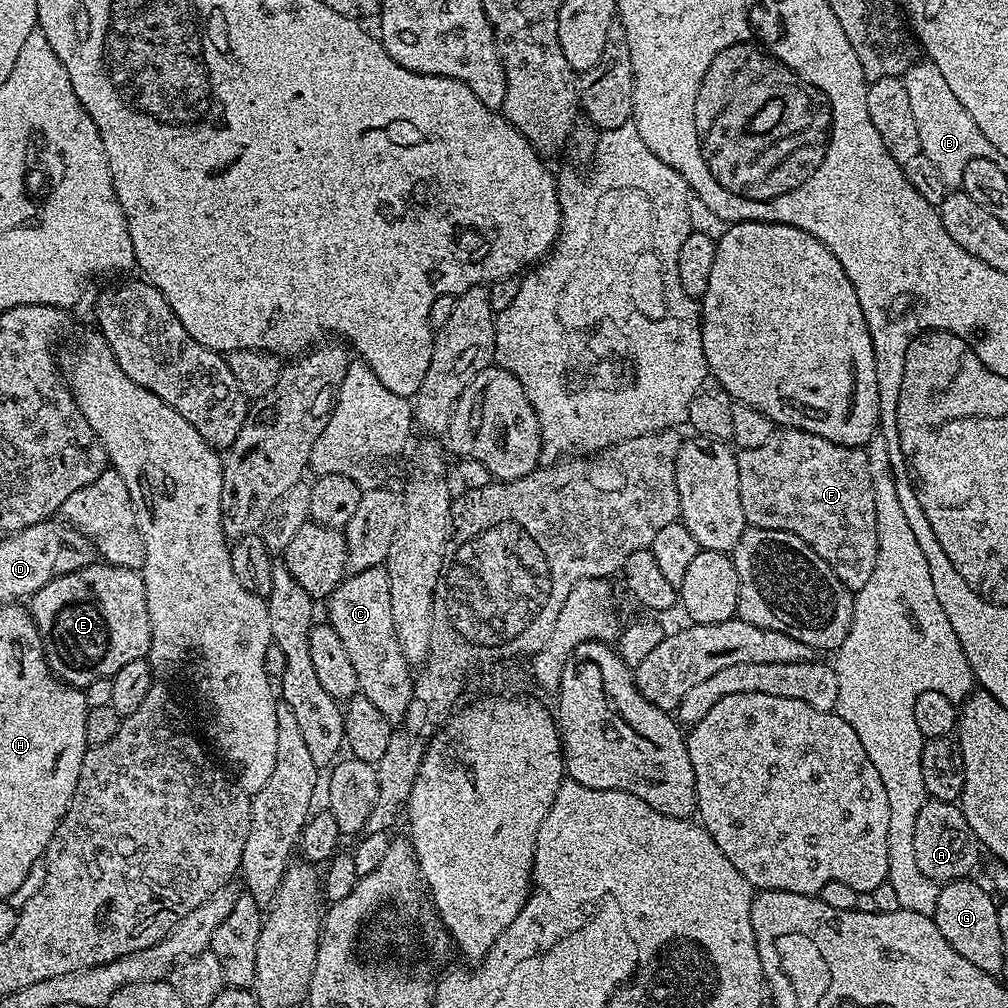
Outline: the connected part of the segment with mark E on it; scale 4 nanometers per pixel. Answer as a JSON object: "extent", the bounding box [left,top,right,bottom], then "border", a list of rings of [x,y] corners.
{"extent":[30,562,152,690],"border":[[[93,562],[84,568],[74,570],[70,574],[62,574],[58,578],[46,582],[46,586],[42,586],[42,590],[38,590],[33,594],[30,598],[30,611],[32,613],[32,621],[36,624],[40,641],[44,647],[44,661],[48,663],[48,669],[52,671],[52,675],[57,680],[69,684],[71,688],[83,690],[90,686],[90,682],[109,679],[114,674],[118,674],[118,670],[122,670],[122,666],[126,666],[129,662],[145,659],[150,650],[152,635],[150,634],[150,614],[146,610],[146,586],[144,585],[143,575],[132,568],[114,566],[107,562]]]}

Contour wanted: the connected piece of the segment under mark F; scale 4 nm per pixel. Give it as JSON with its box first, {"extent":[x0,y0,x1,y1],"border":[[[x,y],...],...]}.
{"extent":[736,426,878,590],"border":[[[780,426],[762,446],[754,446],[754,450],[739,449],[736,461],[742,510],[751,527],[786,530],[802,538],[802,542],[828,563],[830,570],[834,570],[849,590],[858,590],[870,582],[878,558],[878,530],[874,490],[868,473],[868,453],[864,448],[847,448],[801,428]]]}

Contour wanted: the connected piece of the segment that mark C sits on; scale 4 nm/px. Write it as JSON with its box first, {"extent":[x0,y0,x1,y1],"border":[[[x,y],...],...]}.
{"extent":[326,566,414,726],"border":[[[381,566],[345,575],[344,581],[328,597],[326,607],[328,607],[327,623],[332,625],[334,634],[342,638],[342,646],[346,646],[346,654],[350,654],[354,674],[358,674],[359,695],[370,698],[370,702],[374,702],[374,706],[378,706],[378,710],[386,714],[386,718],[393,726],[399,725],[406,710],[410,710],[414,676],[413,673],[408,673],[410,665],[402,654],[394,630],[394,614],[390,612],[390,582],[387,567]]]}

